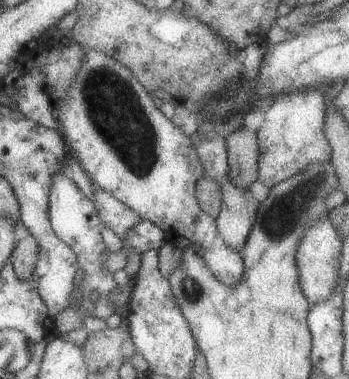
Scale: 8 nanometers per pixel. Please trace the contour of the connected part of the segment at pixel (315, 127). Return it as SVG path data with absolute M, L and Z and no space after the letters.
M299 88L289 94L277 94L271 102L264 119L256 130L259 156L257 158L257 181L266 187L297 174L311 162L327 162L331 158L331 146L323 134L326 102L324 91L318 88Z

